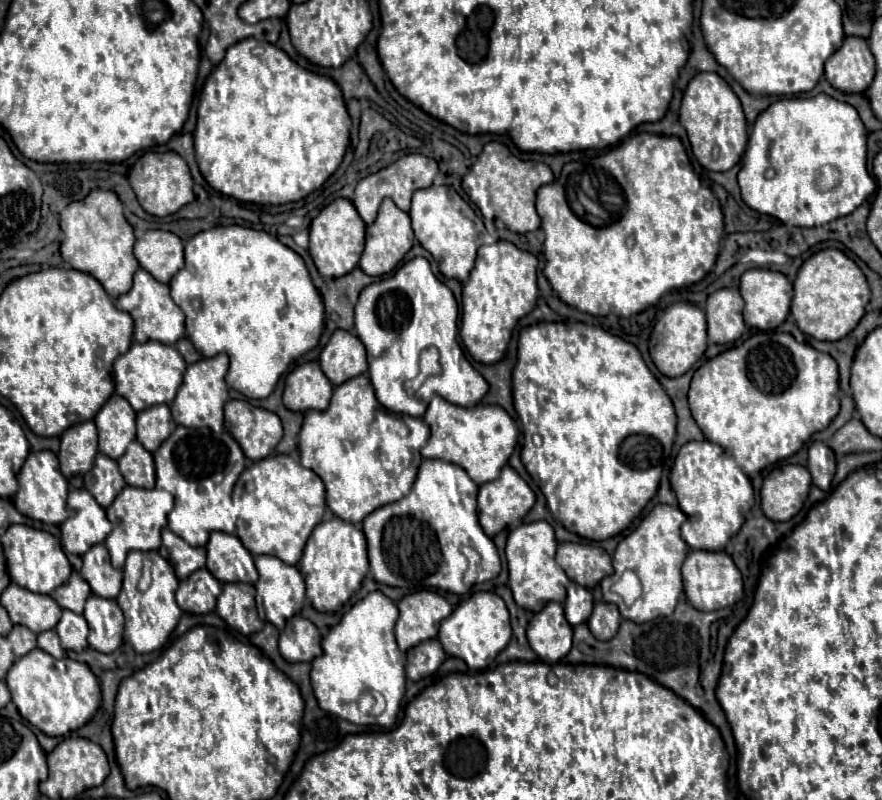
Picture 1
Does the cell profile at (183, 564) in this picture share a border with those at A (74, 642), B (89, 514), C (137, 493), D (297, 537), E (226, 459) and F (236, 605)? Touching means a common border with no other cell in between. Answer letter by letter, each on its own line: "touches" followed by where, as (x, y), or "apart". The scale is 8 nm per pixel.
A: apart
B: apart
C: touches (161, 538)
D: apart
E: touches (184, 539)
F: apart

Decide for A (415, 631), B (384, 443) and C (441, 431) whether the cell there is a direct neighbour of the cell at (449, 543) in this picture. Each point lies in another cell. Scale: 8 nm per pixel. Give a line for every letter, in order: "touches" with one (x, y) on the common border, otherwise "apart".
A: touches (422, 589)
B: touches (395, 500)
C: touches (454, 464)

